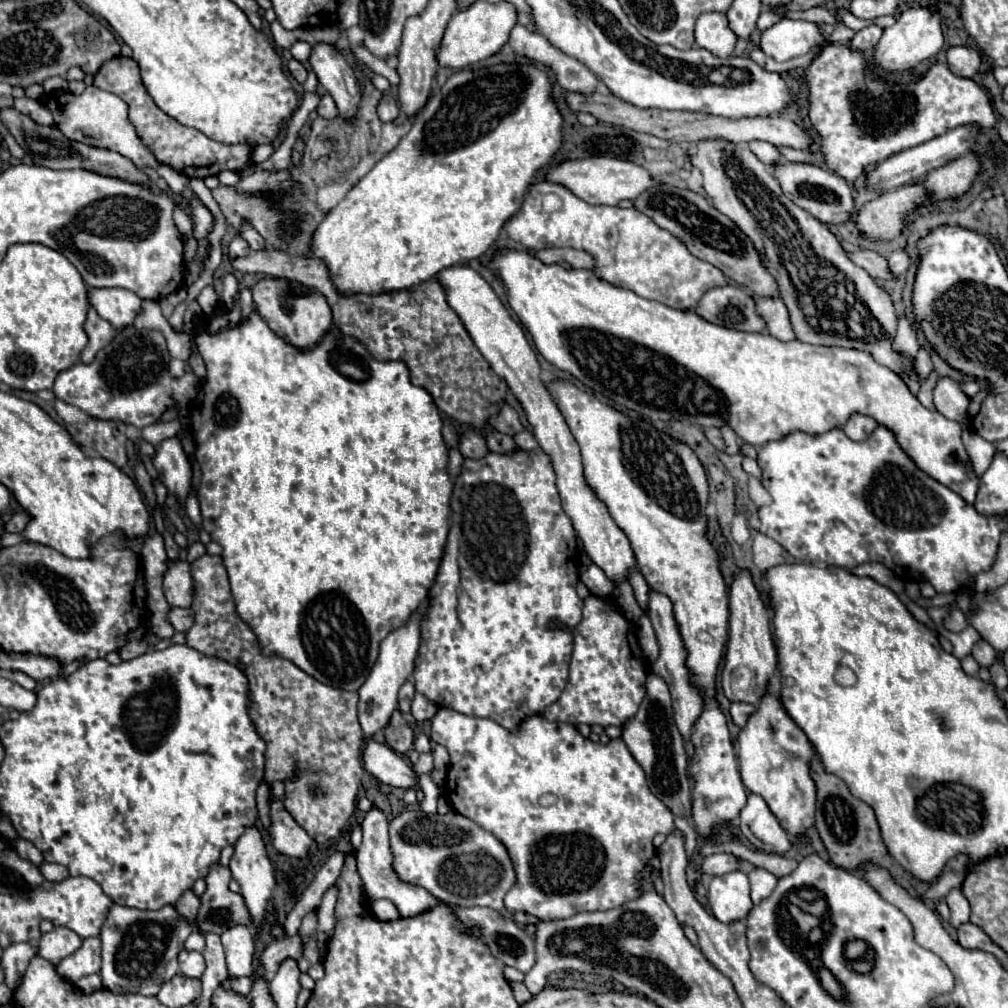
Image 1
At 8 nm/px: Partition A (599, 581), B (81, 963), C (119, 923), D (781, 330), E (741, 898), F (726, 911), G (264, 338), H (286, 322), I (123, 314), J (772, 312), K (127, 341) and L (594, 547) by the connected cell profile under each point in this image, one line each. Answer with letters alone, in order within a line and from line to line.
A
B
C
D J
E F
G
H
I
K
L

